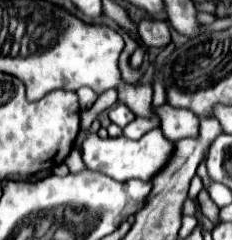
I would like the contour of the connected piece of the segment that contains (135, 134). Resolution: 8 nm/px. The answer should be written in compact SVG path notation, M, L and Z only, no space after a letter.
M135 118L133 122L129 122L123 128L123 136L131 138L131 140L139 140L145 132L149 132L151 128L157 128L159 120L143 120L143 118Z

